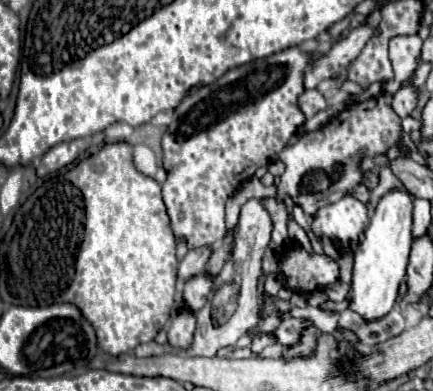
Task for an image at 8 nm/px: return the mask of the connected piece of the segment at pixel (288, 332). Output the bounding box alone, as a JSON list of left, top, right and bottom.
[276,315,310,345]

